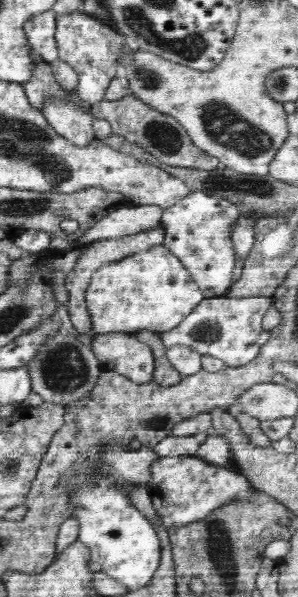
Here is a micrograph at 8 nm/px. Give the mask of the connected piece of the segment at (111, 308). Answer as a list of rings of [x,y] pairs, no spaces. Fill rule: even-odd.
[[[163,245],[137,253],[117,263],[103,265],[94,274],[87,287],[85,302],[87,312],[93,321],[94,335],[103,333],[135,333],[143,329],[155,330],[156,332],[169,332],[177,327],[197,305],[205,299],[203,292],[194,281],[189,271],[181,264],[181,261],[166,249]]]

